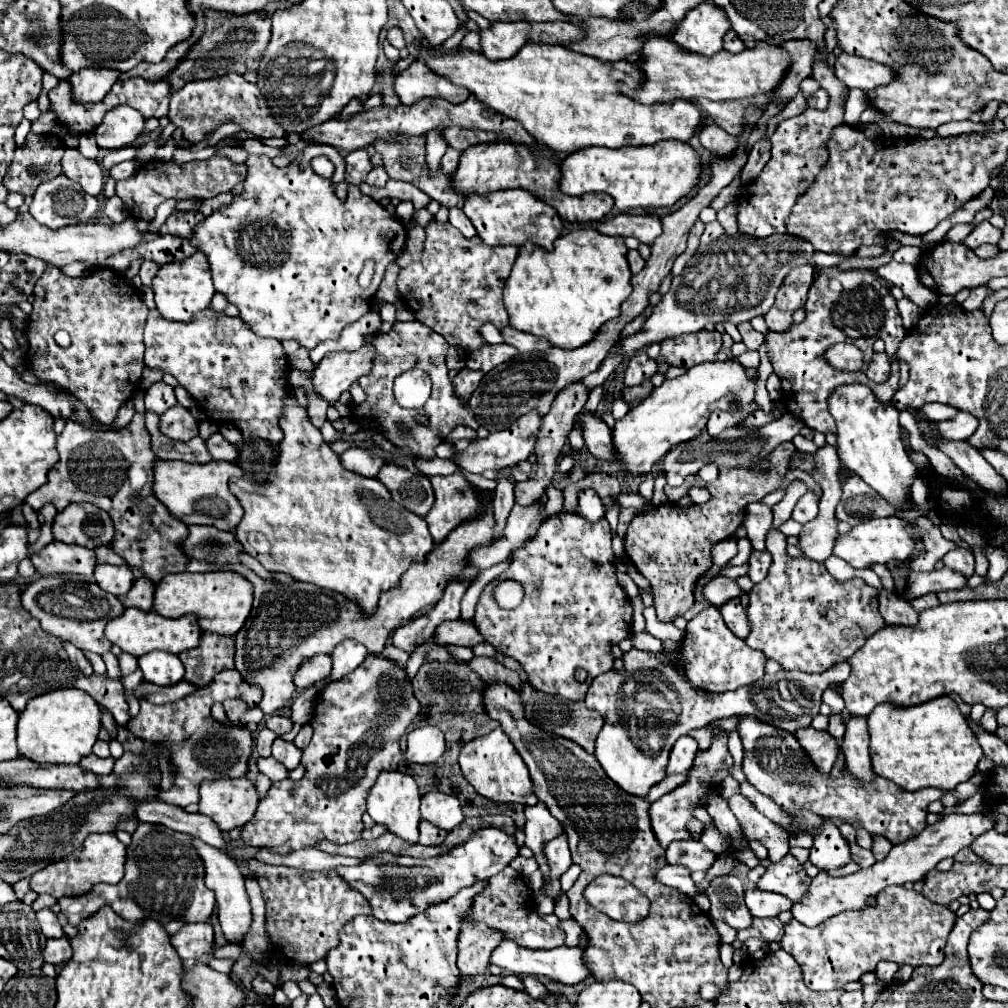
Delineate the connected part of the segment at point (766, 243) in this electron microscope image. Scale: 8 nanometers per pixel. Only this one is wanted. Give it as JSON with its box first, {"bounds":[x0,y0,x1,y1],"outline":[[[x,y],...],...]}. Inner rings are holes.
{"bounds":[616,233,814,357],"outline":[[[744,233],[722,235],[720,239],[700,245],[692,259],[686,263],[684,271],[674,277],[670,291],[662,297],[662,301],[654,307],[652,315],[646,319],[642,331],[630,337],[620,337],[616,341],[618,353],[624,357],[632,357],[636,351],[648,347],[650,343],[660,343],[666,337],[696,333],[704,329],[706,323],[746,323],[756,315],[764,315],[772,305],[780,283],[786,273],[796,265],[808,263],[810,255],[814,255],[812,245],[808,241],[800,241],[800,237],[788,235],[772,235],[766,239],[748,237]],[[748,275],[758,277],[756,285],[748,285]]]}

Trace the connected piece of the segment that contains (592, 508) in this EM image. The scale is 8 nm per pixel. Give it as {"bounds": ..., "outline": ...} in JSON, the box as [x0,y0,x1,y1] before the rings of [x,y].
{"bounds":[576,489,606,521],"outline":[[[580,489],[578,491],[578,507],[576,507],[576,515],[584,517],[586,521],[600,521],[606,515],[606,507],[602,503],[602,499],[592,491],[592,489]]]}

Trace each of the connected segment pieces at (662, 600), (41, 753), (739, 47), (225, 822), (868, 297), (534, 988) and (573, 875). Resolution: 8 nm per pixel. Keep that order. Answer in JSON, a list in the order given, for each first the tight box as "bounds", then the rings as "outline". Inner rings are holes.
[{"bounds":[624,443,792,621],"outline":[[[792,443],[778,445],[768,459],[770,465],[780,467],[780,471],[772,469],[766,475],[758,475],[744,469],[720,469],[720,477],[710,483],[712,497],[708,503],[680,507],[672,501],[666,501],[658,507],[642,511],[630,521],[624,535],[624,549],[636,569],[652,583],[654,607],[660,621],[672,621],[676,615],[684,615],[694,605],[694,587],[698,579],[712,567],[712,545],[734,535],[744,521],[744,511],[750,501],[760,501],[780,485],[792,455]]]},{"bounds":[18,689,100,763],"outline":[[[56,689],[34,697],[18,719],[18,749],[22,757],[40,763],[80,763],[86,755],[92,753],[92,745],[96,743],[100,733],[100,705],[80,689]]]},{"bounds":[724,29,744,53],"outline":[[[730,29],[726,35],[724,35],[724,49],[726,51],[730,51],[730,53],[740,53],[740,51],[744,51],[744,43],[740,41],[740,37]]]},{"bounds":[200,777,258,831],"outline":[[[246,777],[216,779],[200,785],[200,813],[208,815],[220,831],[246,825],[258,807],[258,791]]]},{"bounds":[766,267,904,435],"outline":[[[826,267],[816,271],[816,281],[808,293],[806,301],[806,321],[792,323],[786,333],[774,333],[770,331],[766,335],[766,349],[768,359],[774,367],[774,373],[778,375],[782,383],[782,397],[780,401],[792,413],[794,417],[800,417],[800,421],[820,433],[834,433],[836,435],[836,423],[834,417],[828,413],[828,397],[846,383],[864,383],[872,389],[876,399],[886,405],[892,401],[892,395],[898,389],[898,377],[900,367],[896,361],[896,349],[900,341],[904,339],[904,327],[902,317],[896,307],[896,299],[892,297],[890,289],[886,287],[886,281],[880,279],[874,271],[838,271],[836,267]],[[876,339],[884,339],[886,343],[886,355],[892,361],[892,373],[886,385],[876,385],[868,381],[866,367],[858,371],[840,371],[834,369],[826,359],[824,353],[834,343],[852,343],[856,345],[864,355],[864,365],[870,363],[872,357],[872,345]]]},{"bounds":[522,975,548,999],"outline":[[[532,975],[522,977],[522,985],[524,985],[524,991],[528,991],[534,999],[546,999],[548,997],[546,987],[536,977],[532,977]]]},{"bounds":[560,865,578,893],"outline":[[[570,865],[570,869],[560,877],[560,883],[562,883],[562,891],[566,893],[574,883],[576,883],[576,879],[578,879],[578,865]]]}]

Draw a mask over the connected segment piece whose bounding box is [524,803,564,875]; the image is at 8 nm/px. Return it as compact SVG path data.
M536 803L534 807L526 807L524 813L526 813L526 825L524 825L526 847L530 847L534 851L534 859L539 865L538 870L542 871L542 875L546 875L548 864L542 848L546 841L562 835L564 827L556 817L552 817L548 813L544 803Z

